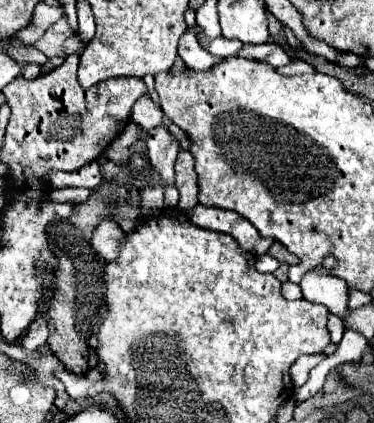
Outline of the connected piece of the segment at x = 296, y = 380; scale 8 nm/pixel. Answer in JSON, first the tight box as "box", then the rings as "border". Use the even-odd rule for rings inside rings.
{"box":[289,354,323,386],"border":[[[307,354],[307,356],[297,358],[297,362],[293,362],[293,366],[289,370],[289,374],[293,378],[293,384],[303,386],[307,382],[307,378],[309,378],[311,368],[315,368],[321,362],[321,358],[323,358],[323,354]]]}

